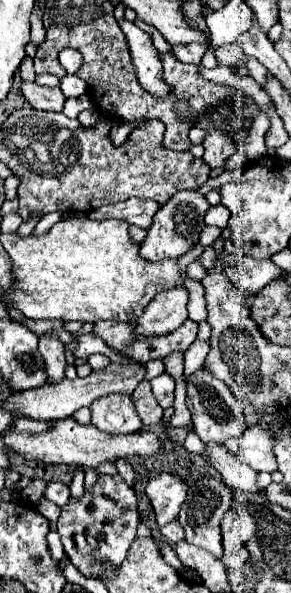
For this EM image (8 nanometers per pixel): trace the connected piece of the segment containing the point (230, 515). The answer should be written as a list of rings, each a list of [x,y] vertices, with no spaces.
[[[244,507],[240,511],[230,509],[224,515],[224,523],[222,523],[222,539],[224,539],[224,549],[226,549],[226,557],[224,557],[224,565],[228,573],[234,571],[242,571],[248,551],[246,551],[246,543],[256,535],[256,519],[252,509]]]

